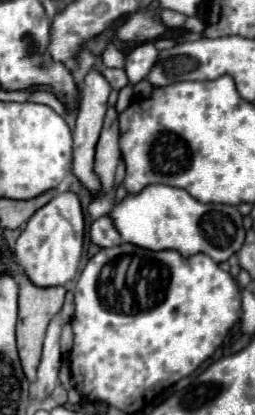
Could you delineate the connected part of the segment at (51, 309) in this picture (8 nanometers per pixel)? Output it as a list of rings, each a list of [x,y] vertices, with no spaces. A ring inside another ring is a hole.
[[[26,275],[20,277],[20,295],[18,295],[18,325],[16,325],[16,339],[18,339],[18,353],[20,363],[24,369],[24,375],[30,383],[36,381],[36,369],[42,355],[42,343],[44,333],[48,327],[48,321],[62,309],[66,289],[64,287],[36,287],[28,281]]]

